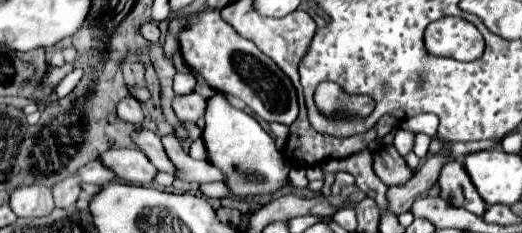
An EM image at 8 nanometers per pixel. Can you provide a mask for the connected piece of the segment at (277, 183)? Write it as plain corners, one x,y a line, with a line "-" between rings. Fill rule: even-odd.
215,94
207,100
205,122
203,140
209,150
209,162
227,174
227,186
233,196
271,194
287,182
291,162
285,160
277,150
273,136
269,136
251,114
233,108
223,94
-
249,176
255,176
255,180
249,180

